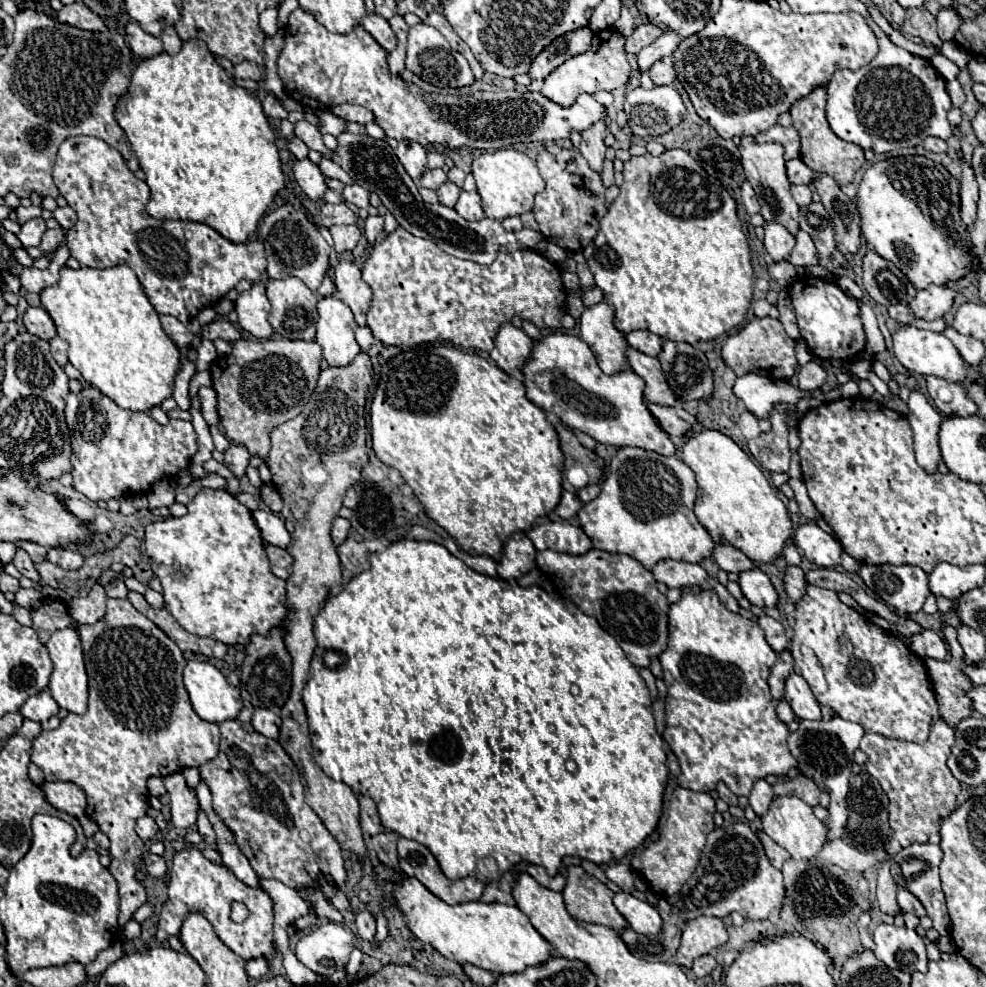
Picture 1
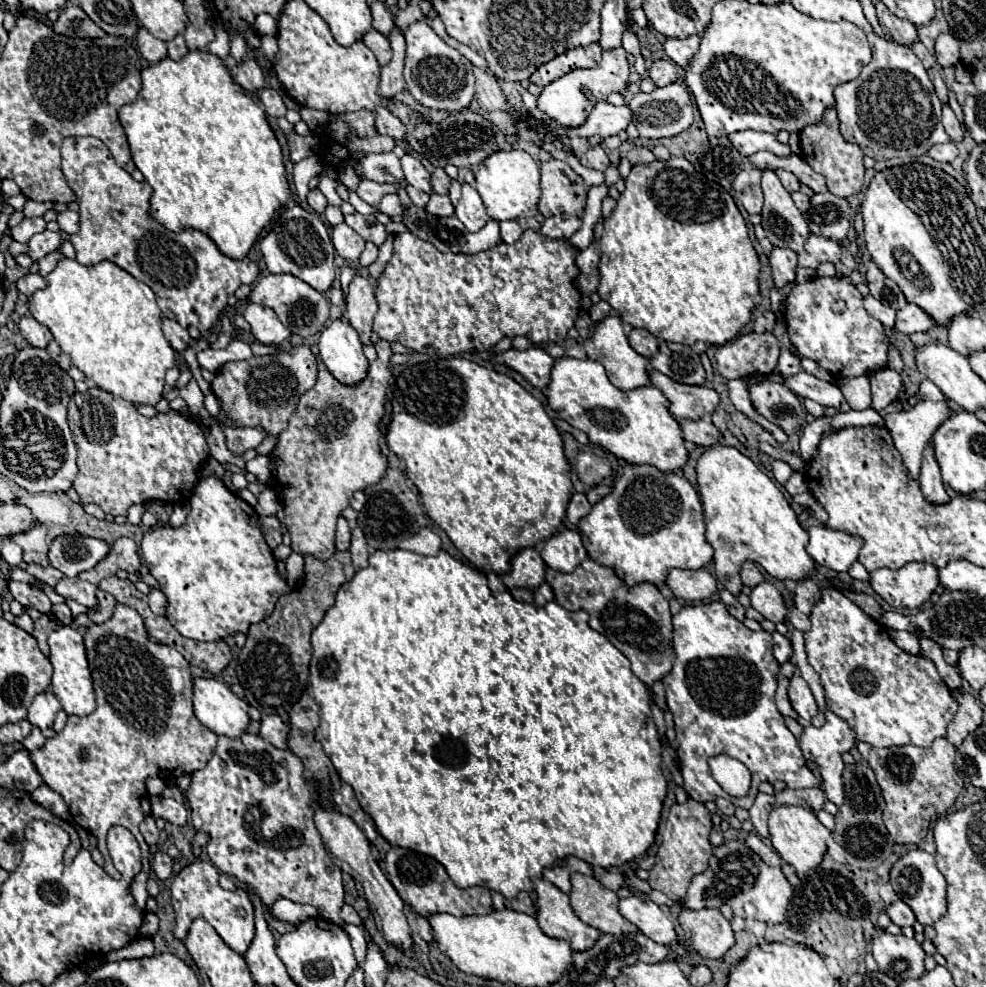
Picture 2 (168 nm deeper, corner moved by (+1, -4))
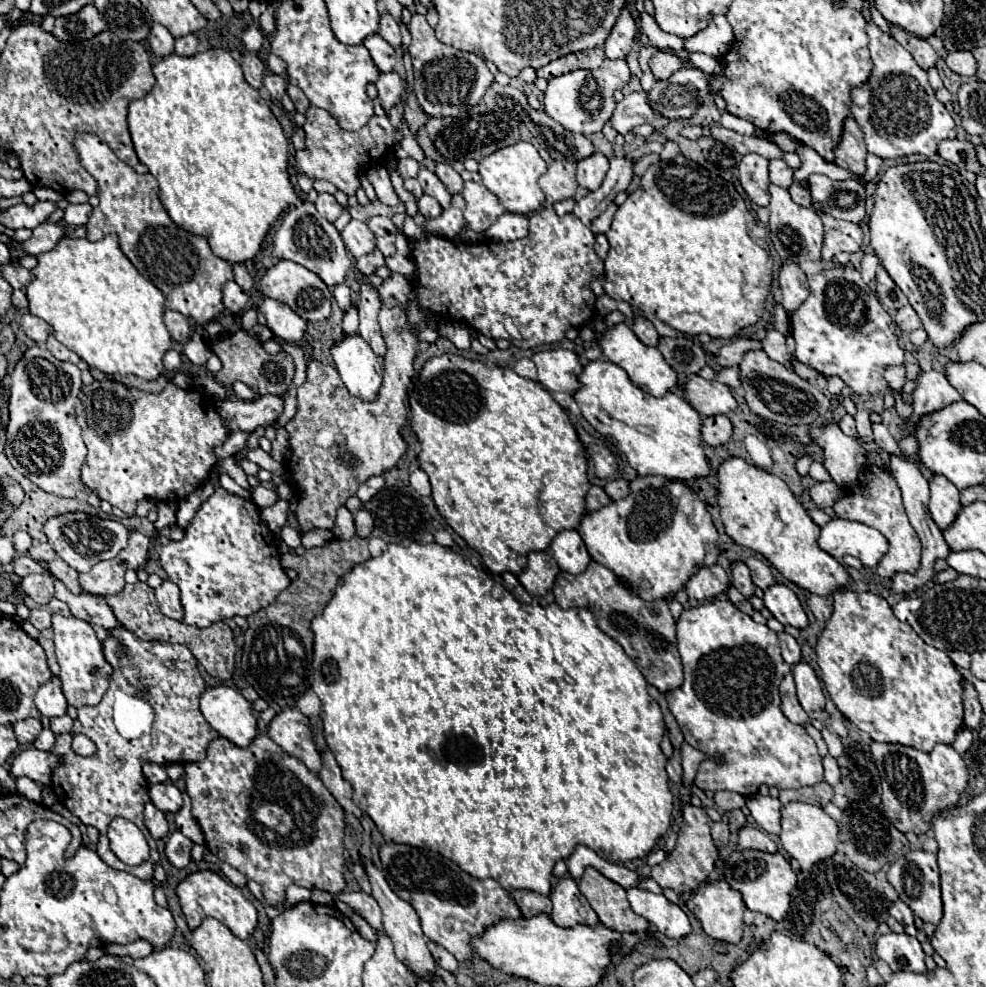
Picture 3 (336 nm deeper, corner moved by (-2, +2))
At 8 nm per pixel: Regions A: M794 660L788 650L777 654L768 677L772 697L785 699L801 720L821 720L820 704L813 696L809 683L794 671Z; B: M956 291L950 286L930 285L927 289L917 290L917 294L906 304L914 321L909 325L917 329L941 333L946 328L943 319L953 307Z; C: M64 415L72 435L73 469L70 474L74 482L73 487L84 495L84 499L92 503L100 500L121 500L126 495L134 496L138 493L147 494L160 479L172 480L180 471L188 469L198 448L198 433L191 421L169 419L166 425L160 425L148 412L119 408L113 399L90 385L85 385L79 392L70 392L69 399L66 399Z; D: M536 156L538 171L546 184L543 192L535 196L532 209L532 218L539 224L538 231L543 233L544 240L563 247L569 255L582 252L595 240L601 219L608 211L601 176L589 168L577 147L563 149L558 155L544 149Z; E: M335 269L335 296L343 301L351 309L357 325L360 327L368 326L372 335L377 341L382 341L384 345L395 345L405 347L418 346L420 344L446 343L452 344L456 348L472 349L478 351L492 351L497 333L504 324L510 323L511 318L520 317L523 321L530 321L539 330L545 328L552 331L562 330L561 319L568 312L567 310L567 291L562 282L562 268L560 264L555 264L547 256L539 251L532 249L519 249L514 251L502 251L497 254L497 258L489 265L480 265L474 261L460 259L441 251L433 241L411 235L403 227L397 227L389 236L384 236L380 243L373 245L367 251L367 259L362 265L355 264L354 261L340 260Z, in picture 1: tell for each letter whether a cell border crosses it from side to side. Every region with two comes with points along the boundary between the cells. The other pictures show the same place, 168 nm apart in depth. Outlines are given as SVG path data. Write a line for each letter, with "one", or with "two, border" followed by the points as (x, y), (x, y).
A: two, border (793, 671), (784, 683), (784, 698)
B: two, border (942, 318), (928, 320), (914, 320)
C: one
D: one
E: two, border (361, 265), (362, 280), (372, 292), (371, 304), (365, 317), (367, 324)

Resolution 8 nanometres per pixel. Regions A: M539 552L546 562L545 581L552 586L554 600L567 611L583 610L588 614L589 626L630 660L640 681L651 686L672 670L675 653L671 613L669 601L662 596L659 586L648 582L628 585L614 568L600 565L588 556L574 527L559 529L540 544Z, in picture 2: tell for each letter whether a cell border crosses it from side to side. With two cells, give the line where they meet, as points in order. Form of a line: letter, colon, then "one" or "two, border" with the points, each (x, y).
A: two, border (588, 557), (570, 572), (562, 572), (546, 566)

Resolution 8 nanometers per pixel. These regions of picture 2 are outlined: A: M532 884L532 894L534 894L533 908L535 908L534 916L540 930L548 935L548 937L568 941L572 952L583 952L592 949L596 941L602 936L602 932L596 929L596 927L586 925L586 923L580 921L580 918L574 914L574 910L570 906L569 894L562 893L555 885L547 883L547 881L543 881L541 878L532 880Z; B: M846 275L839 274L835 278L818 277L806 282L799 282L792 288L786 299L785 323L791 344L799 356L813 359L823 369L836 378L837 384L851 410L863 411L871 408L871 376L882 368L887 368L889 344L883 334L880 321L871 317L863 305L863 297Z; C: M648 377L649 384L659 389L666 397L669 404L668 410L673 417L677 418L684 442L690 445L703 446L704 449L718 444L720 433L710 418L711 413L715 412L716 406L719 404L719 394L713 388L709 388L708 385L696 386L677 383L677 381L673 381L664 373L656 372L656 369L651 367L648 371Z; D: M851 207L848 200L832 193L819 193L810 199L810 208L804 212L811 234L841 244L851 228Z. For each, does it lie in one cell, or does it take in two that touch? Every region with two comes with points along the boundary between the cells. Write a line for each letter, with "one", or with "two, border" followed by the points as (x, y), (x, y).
A: one
B: two, border (871, 375), (845, 376), (836, 379)
C: two, border (709, 417), (680, 418), (677, 420)
D: one

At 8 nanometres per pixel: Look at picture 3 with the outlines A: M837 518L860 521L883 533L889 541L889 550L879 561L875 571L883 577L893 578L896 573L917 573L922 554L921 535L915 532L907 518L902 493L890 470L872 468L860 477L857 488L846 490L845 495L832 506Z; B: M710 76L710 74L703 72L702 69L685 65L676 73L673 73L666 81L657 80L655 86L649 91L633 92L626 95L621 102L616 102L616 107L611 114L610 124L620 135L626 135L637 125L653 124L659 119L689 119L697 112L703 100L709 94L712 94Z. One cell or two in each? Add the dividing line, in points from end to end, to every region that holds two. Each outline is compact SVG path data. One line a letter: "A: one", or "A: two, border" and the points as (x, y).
A: one
B: two, border (648, 91), (647, 100), (651, 107), (664, 117)

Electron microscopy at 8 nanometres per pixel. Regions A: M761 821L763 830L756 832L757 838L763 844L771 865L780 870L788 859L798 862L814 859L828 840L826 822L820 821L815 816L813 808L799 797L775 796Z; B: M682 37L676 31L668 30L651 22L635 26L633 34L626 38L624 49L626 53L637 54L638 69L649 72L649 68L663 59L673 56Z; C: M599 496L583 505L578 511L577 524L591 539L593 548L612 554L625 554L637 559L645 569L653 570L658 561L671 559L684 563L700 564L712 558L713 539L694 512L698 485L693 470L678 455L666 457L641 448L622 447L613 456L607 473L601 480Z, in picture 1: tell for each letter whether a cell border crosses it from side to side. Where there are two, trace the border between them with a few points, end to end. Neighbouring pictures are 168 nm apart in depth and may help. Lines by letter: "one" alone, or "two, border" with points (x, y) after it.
A: two, border (762, 831), (766, 832), (792, 858)
B: two, border (667, 29), (647, 44), (638, 54)
C: one

